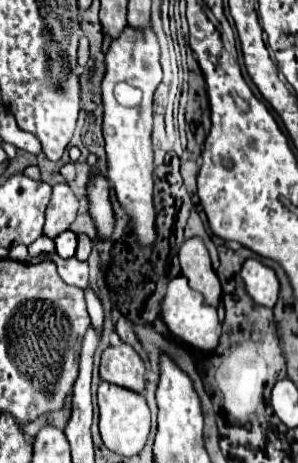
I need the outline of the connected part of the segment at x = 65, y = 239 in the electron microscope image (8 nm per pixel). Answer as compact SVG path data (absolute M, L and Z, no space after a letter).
M67 230L63 234L59 234L55 238L55 244L57 244L57 254L61 258L73 258L75 256L75 248L77 248L77 234Z

